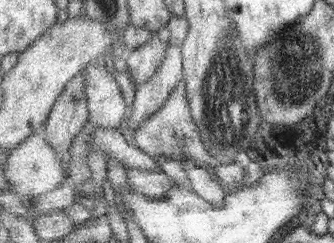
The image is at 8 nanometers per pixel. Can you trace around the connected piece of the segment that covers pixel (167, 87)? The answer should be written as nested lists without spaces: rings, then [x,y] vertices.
[[[169,44],[168,50],[166,50],[166,58],[164,58],[164,62],[162,62],[156,74],[150,81],[142,83],[136,89],[132,112],[127,121],[133,136],[148,118],[168,104],[173,91],[183,80],[182,72],[184,72],[182,48],[176,46],[176,44]]]

